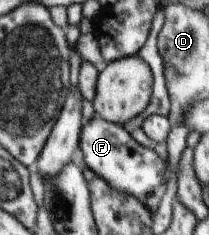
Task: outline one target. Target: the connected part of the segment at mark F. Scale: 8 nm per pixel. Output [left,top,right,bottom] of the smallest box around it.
[80,115,167,201]

